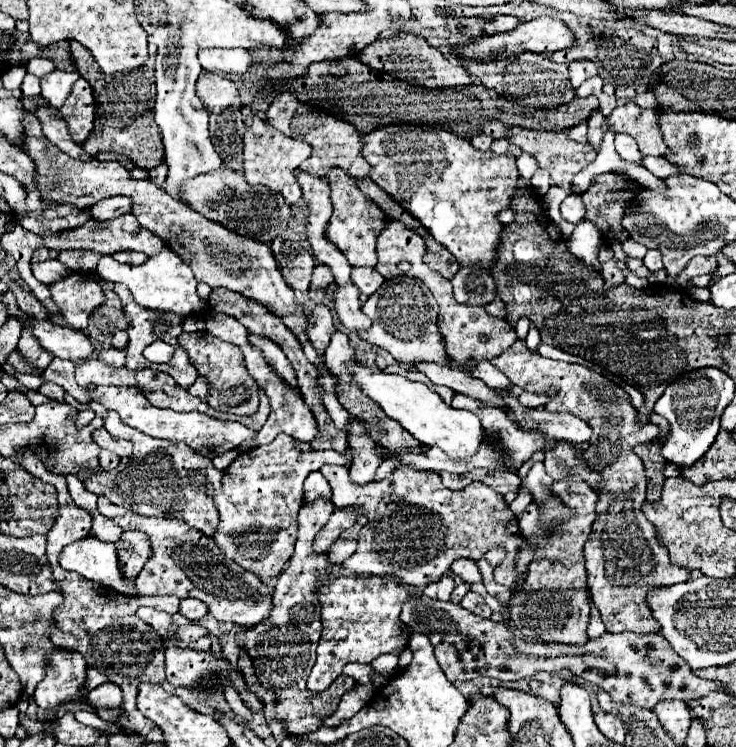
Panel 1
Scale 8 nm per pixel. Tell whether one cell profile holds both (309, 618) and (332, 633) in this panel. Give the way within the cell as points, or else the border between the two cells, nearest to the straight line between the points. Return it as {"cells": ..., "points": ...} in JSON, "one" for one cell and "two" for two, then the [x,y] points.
{"cells":"two","points":[[316,662],[318,643],[320,643],[323,629],[321,620],[322,606],[318,597],[318,589],[324,581],[329,579]]}

